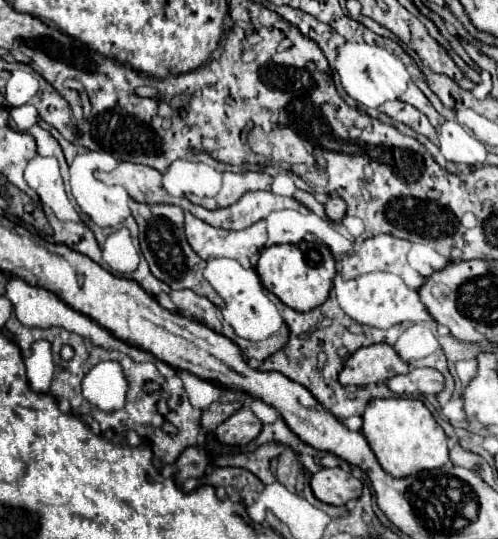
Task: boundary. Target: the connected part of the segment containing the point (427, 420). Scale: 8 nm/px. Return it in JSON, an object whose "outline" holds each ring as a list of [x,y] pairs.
{"outline":[[[373,398],[369,400],[363,414],[363,436],[367,438],[377,462],[391,476],[411,476],[411,472],[421,472],[427,468],[441,468],[449,462],[447,454],[447,436],[443,428],[435,422],[429,408],[417,398]]]}

